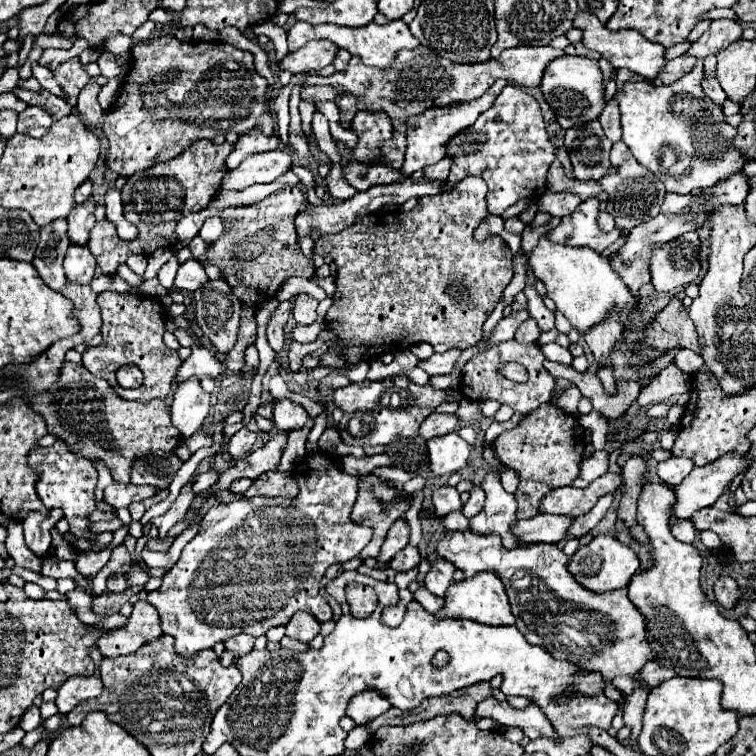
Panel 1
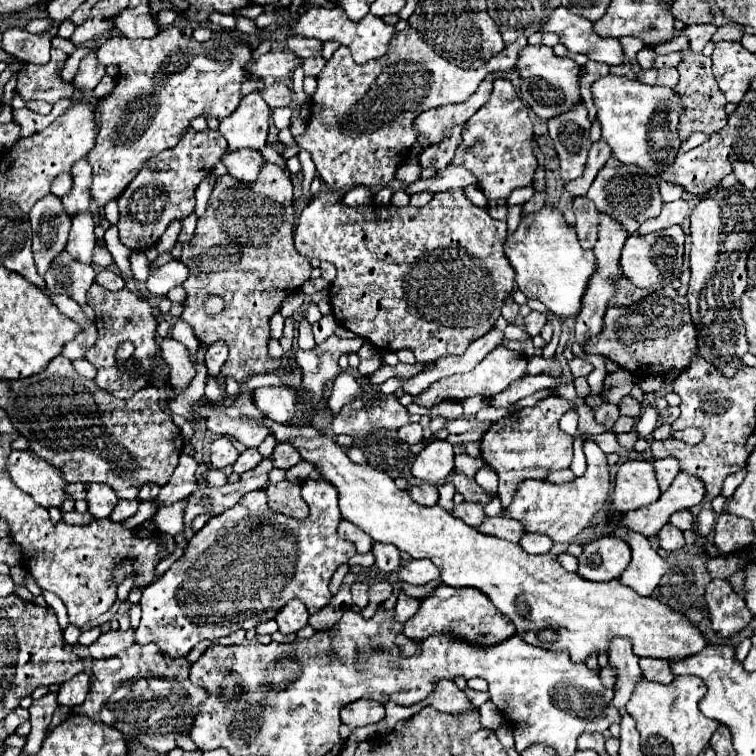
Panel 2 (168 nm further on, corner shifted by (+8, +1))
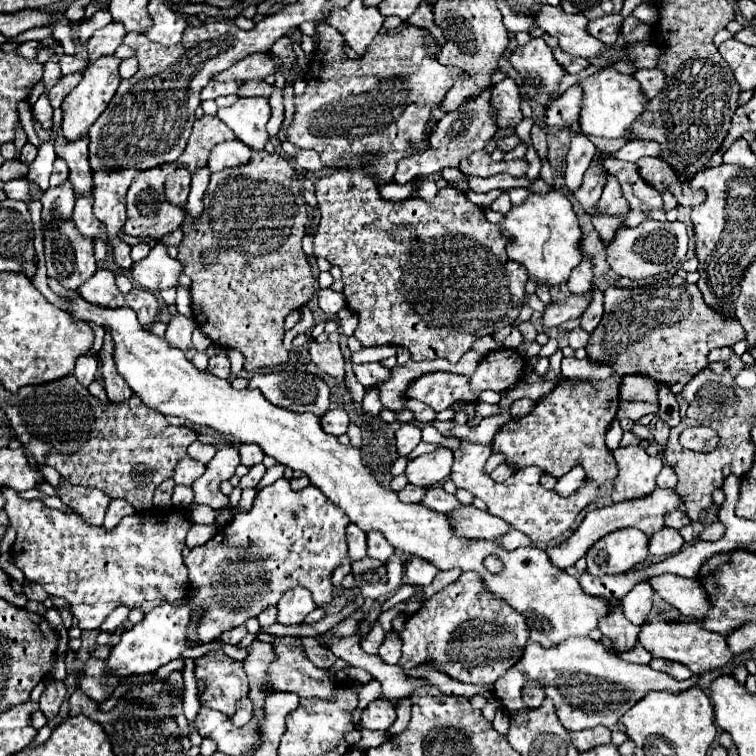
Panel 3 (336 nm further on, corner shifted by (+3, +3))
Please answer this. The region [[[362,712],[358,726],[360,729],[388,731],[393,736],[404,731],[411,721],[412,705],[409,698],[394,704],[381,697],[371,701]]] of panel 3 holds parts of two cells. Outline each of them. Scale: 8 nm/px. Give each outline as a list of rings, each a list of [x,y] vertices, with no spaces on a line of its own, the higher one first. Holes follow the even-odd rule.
[[[384,697],[371,701],[362,712],[360,729],[387,731],[396,719],[395,704]]]
[[[409,698],[403,699],[395,704],[396,719],[387,730],[390,736],[399,735],[407,727],[412,713],[412,705]]]

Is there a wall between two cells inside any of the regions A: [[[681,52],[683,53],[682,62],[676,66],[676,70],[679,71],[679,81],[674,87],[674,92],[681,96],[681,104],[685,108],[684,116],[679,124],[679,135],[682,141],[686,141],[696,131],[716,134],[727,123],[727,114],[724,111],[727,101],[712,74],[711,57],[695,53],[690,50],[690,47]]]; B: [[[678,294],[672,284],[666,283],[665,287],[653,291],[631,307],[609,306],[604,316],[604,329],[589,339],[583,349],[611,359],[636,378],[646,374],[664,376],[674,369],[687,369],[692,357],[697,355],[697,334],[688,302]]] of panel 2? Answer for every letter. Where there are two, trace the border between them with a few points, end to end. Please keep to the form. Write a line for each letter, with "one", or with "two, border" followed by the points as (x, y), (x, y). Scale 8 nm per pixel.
A: one
B: one

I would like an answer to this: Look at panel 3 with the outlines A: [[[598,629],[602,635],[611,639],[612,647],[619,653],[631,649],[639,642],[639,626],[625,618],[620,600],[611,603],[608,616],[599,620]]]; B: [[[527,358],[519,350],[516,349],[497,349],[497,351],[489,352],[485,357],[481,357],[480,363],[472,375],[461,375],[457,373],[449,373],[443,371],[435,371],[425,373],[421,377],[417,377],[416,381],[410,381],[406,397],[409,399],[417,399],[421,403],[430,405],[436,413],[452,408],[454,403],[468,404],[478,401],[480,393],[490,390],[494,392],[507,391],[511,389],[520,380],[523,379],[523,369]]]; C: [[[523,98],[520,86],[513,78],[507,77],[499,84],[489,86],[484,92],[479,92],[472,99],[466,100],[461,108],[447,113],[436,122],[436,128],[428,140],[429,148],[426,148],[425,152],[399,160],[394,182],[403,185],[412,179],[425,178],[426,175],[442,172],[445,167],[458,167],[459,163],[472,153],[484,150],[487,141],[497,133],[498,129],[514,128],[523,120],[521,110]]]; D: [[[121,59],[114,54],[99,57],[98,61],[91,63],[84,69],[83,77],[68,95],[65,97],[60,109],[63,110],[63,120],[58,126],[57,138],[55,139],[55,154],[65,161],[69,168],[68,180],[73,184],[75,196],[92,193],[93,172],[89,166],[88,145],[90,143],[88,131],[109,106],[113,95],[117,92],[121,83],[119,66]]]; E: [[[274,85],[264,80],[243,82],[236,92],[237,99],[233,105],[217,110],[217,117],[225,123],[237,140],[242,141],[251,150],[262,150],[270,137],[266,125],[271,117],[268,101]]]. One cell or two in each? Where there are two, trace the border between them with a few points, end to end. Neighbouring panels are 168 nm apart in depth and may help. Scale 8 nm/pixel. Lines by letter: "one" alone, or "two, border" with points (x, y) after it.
A: one
B: one
C: two, border (493, 86), (489, 103), (495, 112), (498, 128)
D: two, border (61, 125), (61, 133), (69, 140), (78, 139), (83, 135), (87, 136)
E: two, border (267, 97), (264, 95), (252, 95), (240, 98)

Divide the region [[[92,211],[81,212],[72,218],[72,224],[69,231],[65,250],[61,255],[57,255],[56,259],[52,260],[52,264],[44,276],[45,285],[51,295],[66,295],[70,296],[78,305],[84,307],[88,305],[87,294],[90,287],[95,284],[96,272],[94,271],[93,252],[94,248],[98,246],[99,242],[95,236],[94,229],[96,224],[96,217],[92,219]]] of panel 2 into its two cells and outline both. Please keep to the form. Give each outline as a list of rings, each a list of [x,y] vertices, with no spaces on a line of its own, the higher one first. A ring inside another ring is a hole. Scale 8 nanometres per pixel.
[[[92,211],[81,212],[72,218],[65,250],[68,254],[80,263],[93,264],[94,248],[99,242],[95,236],[94,229],[96,217],[92,219]]]
[[[64,250],[52,260],[52,264],[44,276],[45,285],[51,295],[70,296],[78,305],[88,305],[87,294],[95,284],[96,272],[92,264],[75,261]]]

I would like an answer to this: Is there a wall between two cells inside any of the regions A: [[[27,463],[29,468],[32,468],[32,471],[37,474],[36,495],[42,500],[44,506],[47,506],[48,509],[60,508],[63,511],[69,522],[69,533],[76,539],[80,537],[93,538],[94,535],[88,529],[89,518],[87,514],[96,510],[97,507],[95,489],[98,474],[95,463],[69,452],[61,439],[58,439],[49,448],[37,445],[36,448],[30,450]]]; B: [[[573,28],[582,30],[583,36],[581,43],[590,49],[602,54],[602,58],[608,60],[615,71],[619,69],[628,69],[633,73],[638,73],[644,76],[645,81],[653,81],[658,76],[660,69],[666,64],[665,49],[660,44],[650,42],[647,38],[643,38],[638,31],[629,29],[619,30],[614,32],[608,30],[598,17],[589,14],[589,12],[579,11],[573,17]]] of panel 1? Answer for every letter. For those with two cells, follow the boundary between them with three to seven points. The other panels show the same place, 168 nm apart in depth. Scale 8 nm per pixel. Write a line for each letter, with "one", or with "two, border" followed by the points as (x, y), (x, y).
A: one
B: one

